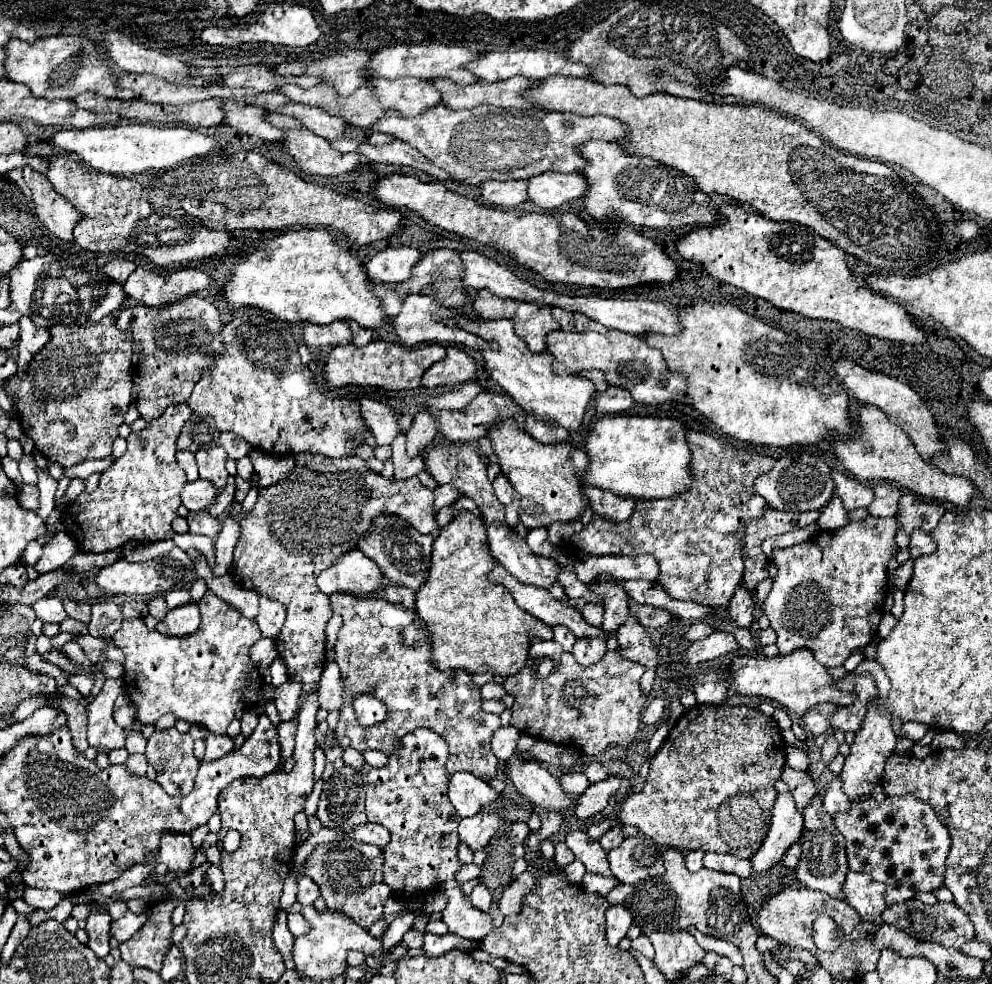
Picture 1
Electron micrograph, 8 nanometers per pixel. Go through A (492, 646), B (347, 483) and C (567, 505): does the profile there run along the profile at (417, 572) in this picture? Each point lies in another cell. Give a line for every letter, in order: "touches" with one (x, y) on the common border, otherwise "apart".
A: touches (430, 563)
B: touches (393, 516)
C: apart

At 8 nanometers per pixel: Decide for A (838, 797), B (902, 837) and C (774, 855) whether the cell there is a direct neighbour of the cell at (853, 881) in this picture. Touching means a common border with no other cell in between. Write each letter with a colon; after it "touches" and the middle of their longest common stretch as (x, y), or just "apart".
A: apart
B: touches (875, 880)
C: apart

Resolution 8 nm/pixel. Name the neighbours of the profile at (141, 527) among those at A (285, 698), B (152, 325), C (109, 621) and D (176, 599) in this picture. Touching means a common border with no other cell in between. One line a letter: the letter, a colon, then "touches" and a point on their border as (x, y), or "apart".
A: apart
B: touches (166, 408)
C: apart
D: apart

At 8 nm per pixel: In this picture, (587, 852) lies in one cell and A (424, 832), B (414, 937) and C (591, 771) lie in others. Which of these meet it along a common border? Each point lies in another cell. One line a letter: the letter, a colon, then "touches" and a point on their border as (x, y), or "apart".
A: apart
B: apart
C: apart

